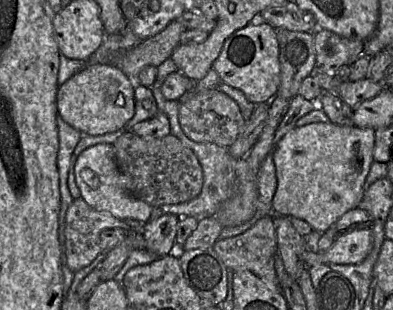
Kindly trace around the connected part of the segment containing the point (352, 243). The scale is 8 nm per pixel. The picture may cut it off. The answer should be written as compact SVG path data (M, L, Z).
M371 229L353 230L335 239L333 245L321 254L320 263L358 264L372 248Z

